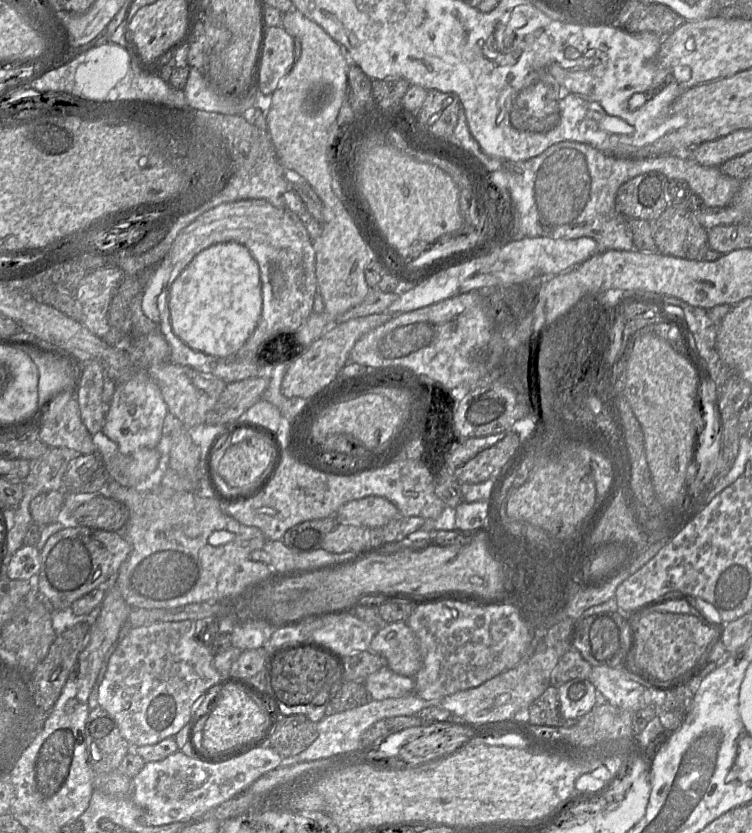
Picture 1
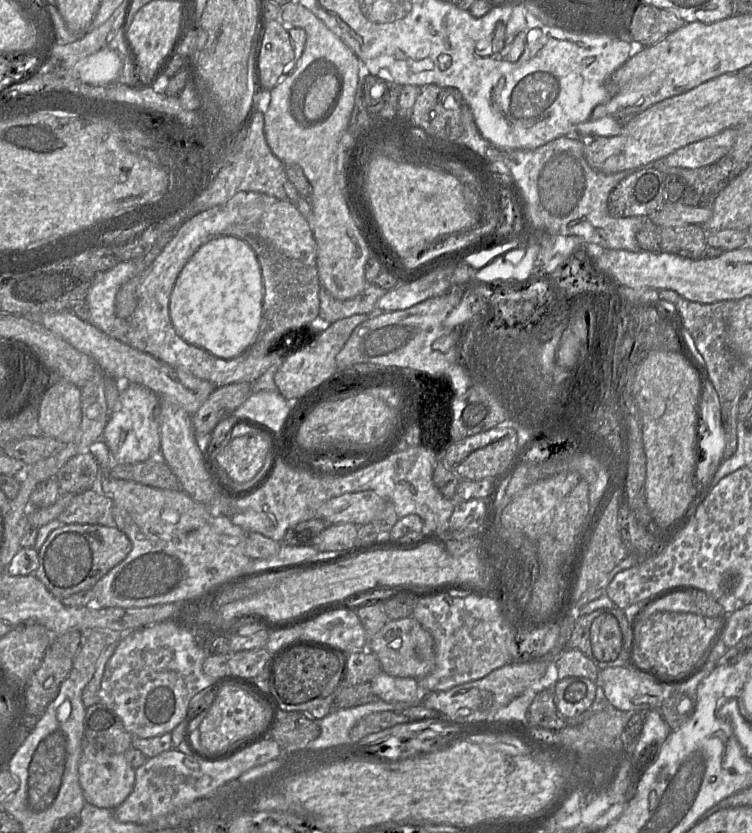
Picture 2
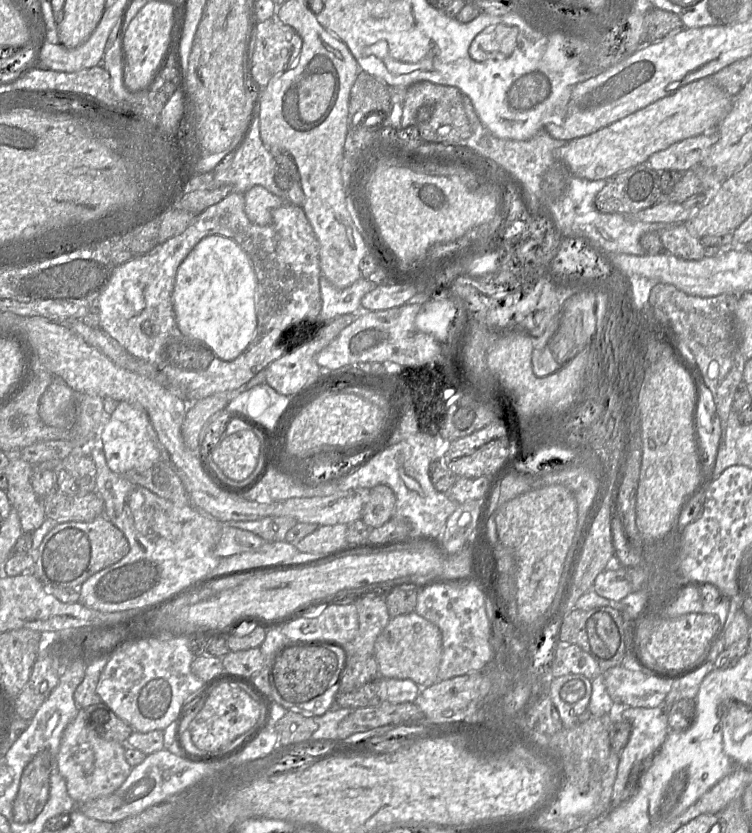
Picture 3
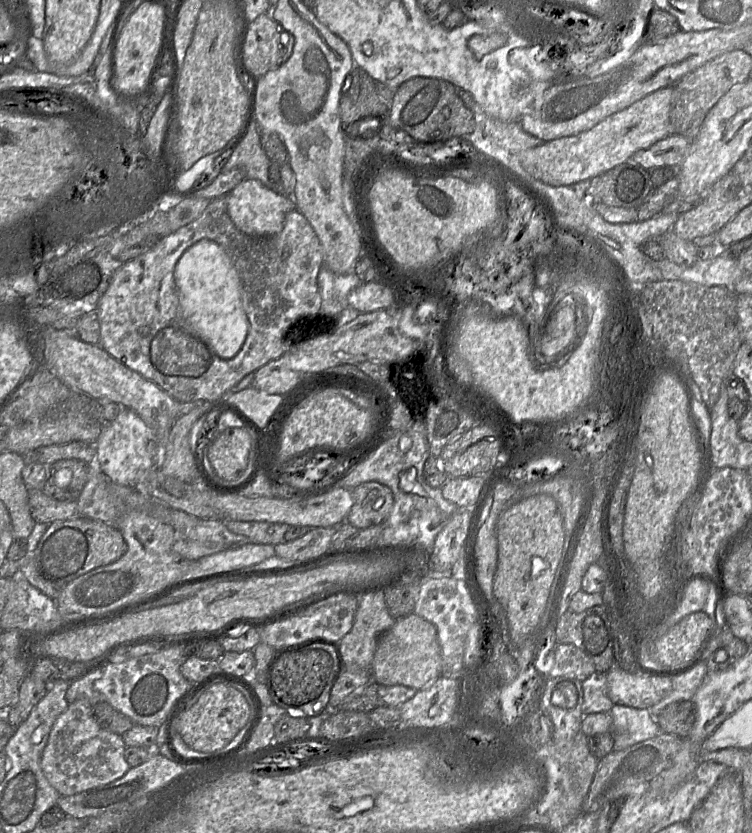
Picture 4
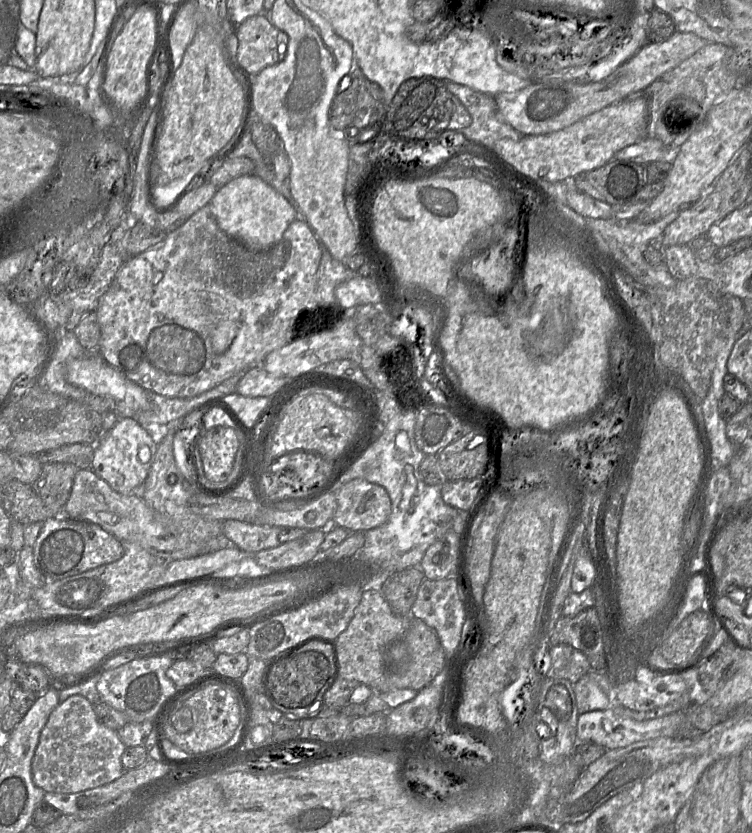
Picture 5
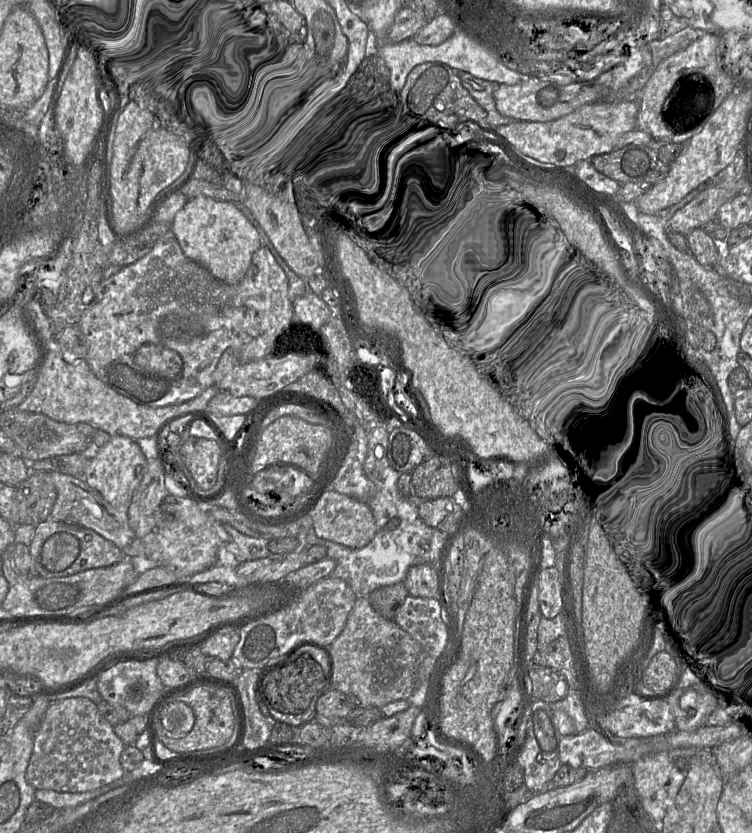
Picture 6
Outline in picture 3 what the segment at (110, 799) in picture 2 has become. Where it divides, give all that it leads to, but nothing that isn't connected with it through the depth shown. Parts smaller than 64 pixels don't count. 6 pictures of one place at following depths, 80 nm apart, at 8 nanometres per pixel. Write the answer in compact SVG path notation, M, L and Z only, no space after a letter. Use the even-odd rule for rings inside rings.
M79 709L76 717L63 731L57 766L66 781L67 792L76 804L112 794L123 784L132 769L125 759L125 744L105 740L88 729L84 709Z

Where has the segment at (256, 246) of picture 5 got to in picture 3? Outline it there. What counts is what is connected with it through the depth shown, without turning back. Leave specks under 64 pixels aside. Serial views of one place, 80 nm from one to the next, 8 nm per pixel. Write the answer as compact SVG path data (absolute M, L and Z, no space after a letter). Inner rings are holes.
M254 186L251 189L249 189L247 192L244 193L244 198L245 198L245 212L246 215L248 216L249 220L257 225L260 226L265 226L271 223L272 221L272 214L273 211L276 210L277 208L281 207L284 204L291 204L291 203L286 203L284 199L281 199L280 197L272 194L270 191L268 191L266 188L263 186Z

